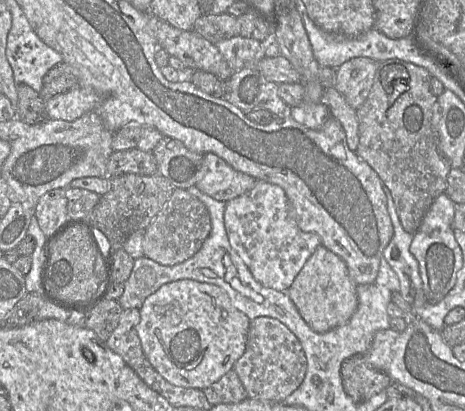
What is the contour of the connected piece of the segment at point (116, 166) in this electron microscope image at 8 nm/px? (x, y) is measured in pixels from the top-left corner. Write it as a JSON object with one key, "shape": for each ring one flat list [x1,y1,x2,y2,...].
{"shape":[[133,148,113,152,108,159,106,173,108,178,128,173,148,176,158,173,158,168,152,151]]}

